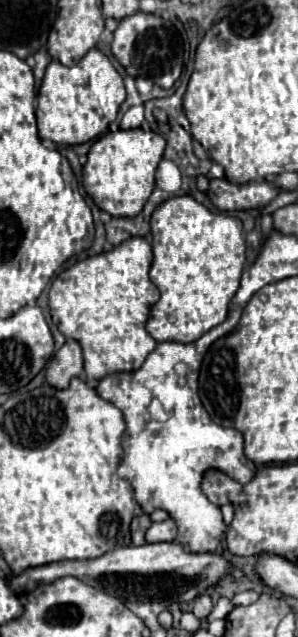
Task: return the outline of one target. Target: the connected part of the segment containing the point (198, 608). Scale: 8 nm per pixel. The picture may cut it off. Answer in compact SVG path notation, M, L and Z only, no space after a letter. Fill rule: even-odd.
M202 594L202 596L198 596L198 598L194 600L192 612L194 612L194 616L196 616L198 620L204 620L204 618L210 614L210 610L212 610L212 600L210 600L208 594Z

